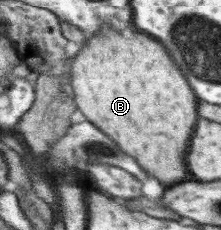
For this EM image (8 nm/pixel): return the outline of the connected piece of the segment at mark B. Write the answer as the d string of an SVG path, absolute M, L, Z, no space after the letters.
M103 24L95 36L87 36L81 49L68 62L70 87L74 95L74 103L85 119L115 141L119 151L133 157L135 163L151 177L155 177L161 185L175 185L181 181L189 181L185 165L187 143L196 125L195 95L186 83L185 77L175 69L175 63L169 59L168 51L156 38L139 32L134 26L113 29L113 25Z

